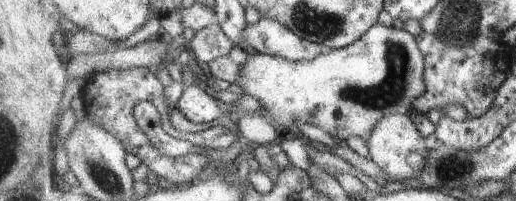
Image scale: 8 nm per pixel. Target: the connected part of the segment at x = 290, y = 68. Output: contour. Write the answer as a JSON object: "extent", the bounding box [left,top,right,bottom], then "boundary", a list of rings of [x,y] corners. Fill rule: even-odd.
{"extent":[236,23,426,144],"boundary":[[[377,23],[360,40],[341,49],[332,49],[310,61],[291,61],[270,54],[248,54],[236,83],[245,94],[256,99],[264,111],[272,116],[281,134],[301,136],[302,124],[316,126],[340,139],[364,138],[368,144],[374,128],[386,116],[405,115],[414,109],[414,102],[425,93],[426,55],[416,36],[404,29],[386,27]]]}

